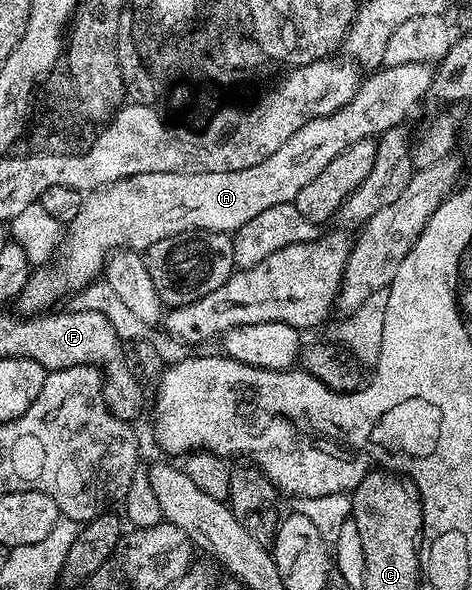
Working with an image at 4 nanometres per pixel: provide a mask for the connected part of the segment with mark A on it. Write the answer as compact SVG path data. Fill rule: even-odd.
M413 63L412 65L383 66L367 74L352 97L352 101L348 101L348 105L336 109L334 113L328 113L326 117L316 117L308 121L308 125L296 129L296 133L292 133L292 137L288 137L288 141L284 141L284 145L280 145L280 149L276 149L272 157L260 161L260 165L251 165L248 169L236 169L230 173L192 173L191 171L140 173L136 176L136 183L138 183L139 193L142 194L142 223L138 220L138 199L130 188L132 185L130 179L112 181L108 185L89 192L78 203L78 211L65 224L64 234L61 236L52 262L49 266L39 266L16 296L19 307L17 310L26 317L45 312L60 295L80 290L85 283L92 282L97 275L99 278L100 272L106 266L107 254L115 249L122 249L129 245L133 250L142 253L154 242L163 242L168 236L181 231L233 233L244 225L248 225L252 217L264 213L264 209L272 209L272 205L277 203L293 203L300 189L304 189L308 181L316 181L316 177L320 177L320 173L324 173L324 169L328 169L328 165L332 165L332 161L336 161L336 157L340 157L340 153L344 153L348 145L356 145L356 141L361 139L374 139L388 129L403 126L407 122L406 114L422 98L430 95L434 73L435 68L429 63Z

